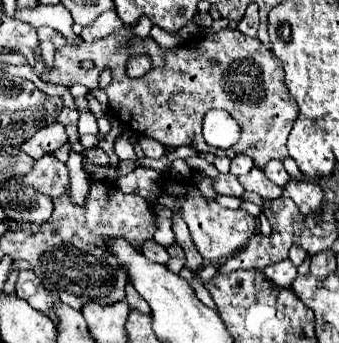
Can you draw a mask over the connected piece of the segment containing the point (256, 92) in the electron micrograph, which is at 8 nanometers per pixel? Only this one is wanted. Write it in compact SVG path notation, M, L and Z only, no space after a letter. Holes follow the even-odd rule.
M121 27L117 33L111 33L103 39L95 39L93 43L79 43L79 45L63 45L55 51L55 61L53 65L39 75L41 81L45 83L53 83L53 85L73 85L73 83L83 83L87 89L93 89L99 85L99 75L105 69L111 69L111 77L113 81L109 83L107 97L109 97L109 111L113 117L117 117L117 121L127 129L131 129L135 123L139 123L139 133L143 137L151 137L157 139L165 145L171 147L181 147L181 145L191 145L201 153L211 153L213 147L209 147L203 139L201 133L201 123L205 117L205 111L209 109L225 109L231 113L231 117L239 123L241 127L241 139L237 145L231 147L231 157L235 153L243 153L249 155L257 167L265 167L271 159L279 159L285 161L289 156L287 150L287 139L292 129L294 121L299 115L299 107L295 103L295 99L291 97L285 81L283 81L283 67L279 63L279 59L273 55L273 51L269 51L257 37L247 37L237 29L221 29L217 33L211 35L201 35L195 45L181 45L181 47L173 47L173 49L163 49L159 47L159 43L153 37L139 37L131 31L131 27ZM125 39L133 39L135 47L131 51L121 51L121 43ZM133 55L147 55L153 63L153 67L139 79L131 79L127 75L127 61ZM83 61L91 61L93 67L91 69L83 69L79 63Z

